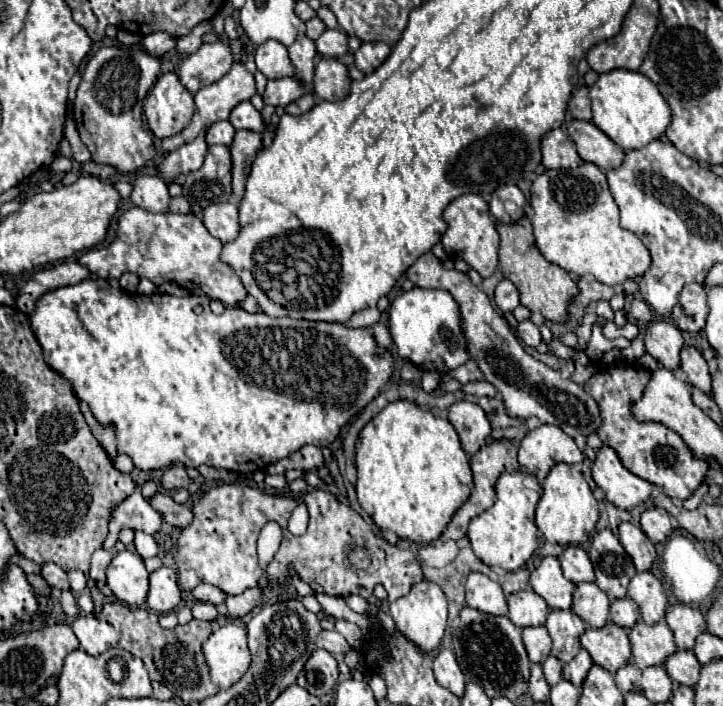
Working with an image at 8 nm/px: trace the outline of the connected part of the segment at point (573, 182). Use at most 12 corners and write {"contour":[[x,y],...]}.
{"contour":[[582,162],[532,184],[536,246],[614,286],[650,252],[618,226],[604,170]]}

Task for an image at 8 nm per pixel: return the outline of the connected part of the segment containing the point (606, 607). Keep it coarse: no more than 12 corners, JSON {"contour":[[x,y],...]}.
{"contour":[[578,584],[572,610],[592,628],[610,618],[596,584]]}

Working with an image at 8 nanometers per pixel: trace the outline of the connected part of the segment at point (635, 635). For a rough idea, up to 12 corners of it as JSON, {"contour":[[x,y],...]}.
{"contour":[[664,620],[630,628],[634,664],[664,664],[678,650]]}

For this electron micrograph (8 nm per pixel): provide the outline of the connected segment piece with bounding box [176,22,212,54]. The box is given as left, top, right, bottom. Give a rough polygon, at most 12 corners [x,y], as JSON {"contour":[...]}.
{"contour":[[210,22],[198,24],[188,36],[178,38],[178,54],[194,54],[202,36],[212,32]]}

